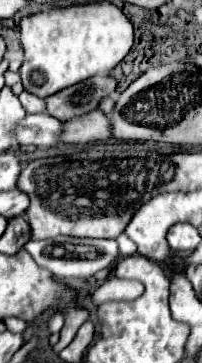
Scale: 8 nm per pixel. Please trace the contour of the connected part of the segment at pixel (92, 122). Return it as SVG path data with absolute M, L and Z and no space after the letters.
M90 111L80 115L78 119L62 121L62 133L58 137L60 143L92 143L104 141L110 137L110 121L102 111Z

